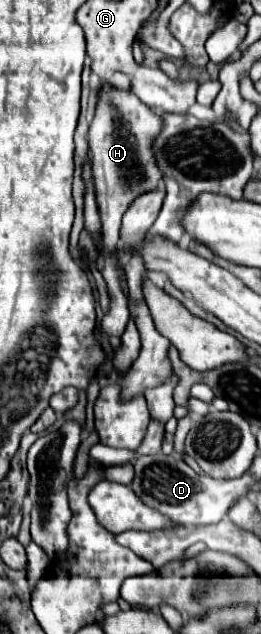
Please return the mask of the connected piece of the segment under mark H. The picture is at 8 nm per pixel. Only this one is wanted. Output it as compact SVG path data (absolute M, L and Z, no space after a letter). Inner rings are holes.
M104 83L96 93L94 117L88 129L88 145L90 145L90 163L96 183L96 201L100 201L100 241L104 241L104 249L98 251L96 267L104 275L110 295L110 307L100 321L100 335L104 337L120 337L128 323L128 299L122 289L124 269L118 261L118 231L120 219L128 205L140 197L140 193L148 193L160 187L162 173L156 165L156 157L152 153L152 141L160 135L162 117L146 107L132 89L118 89L110 83Z

